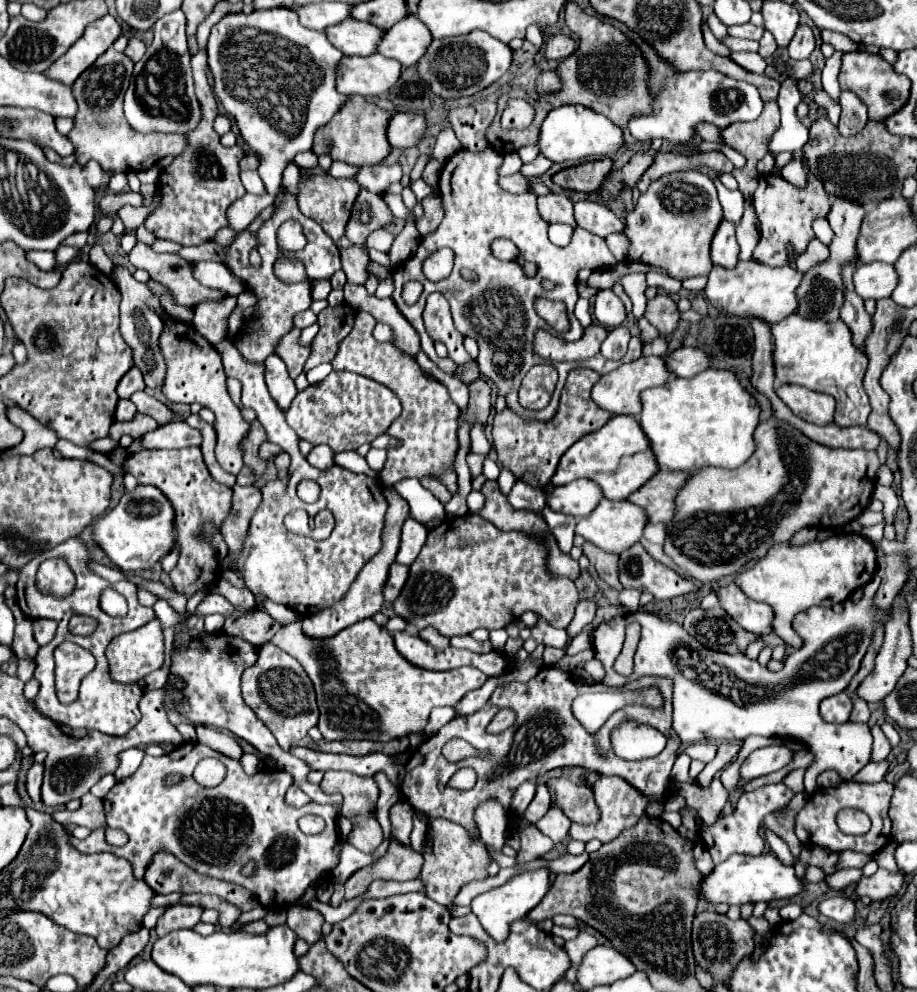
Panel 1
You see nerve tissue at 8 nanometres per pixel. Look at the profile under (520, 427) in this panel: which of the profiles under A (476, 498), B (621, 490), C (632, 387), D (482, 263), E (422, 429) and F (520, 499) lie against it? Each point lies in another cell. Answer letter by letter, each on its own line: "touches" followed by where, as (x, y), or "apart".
A: apart
B: touches (575, 442)
C: touches (595, 402)
D: touches (515, 412)
E: apart
F: touches (530, 485)

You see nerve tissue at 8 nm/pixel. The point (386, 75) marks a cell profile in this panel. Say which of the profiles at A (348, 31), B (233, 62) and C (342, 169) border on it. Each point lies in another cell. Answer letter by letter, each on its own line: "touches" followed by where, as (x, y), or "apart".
A: touches (359, 55)
B: touches (334, 80)
C: apart

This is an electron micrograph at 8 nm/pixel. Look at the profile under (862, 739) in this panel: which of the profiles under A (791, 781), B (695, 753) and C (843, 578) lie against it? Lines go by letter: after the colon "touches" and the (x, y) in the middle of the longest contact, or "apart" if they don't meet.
A: touches (803, 780)
B: touches (704, 740)
C: touches (798, 613)

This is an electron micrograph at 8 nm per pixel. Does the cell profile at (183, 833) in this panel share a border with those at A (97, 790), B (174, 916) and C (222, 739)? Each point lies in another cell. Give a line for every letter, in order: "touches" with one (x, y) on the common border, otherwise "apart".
A: touches (109, 791)
B: apart
C: touches (217, 751)

